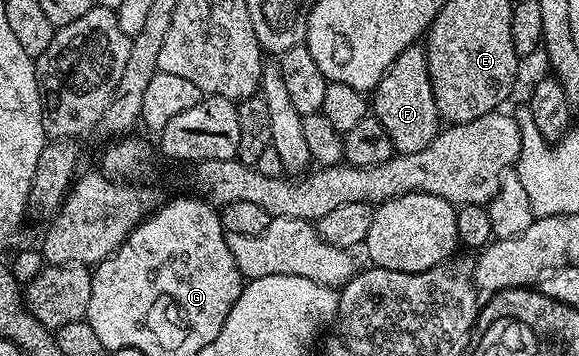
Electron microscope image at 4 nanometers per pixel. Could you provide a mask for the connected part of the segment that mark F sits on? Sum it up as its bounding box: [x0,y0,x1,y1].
[369,44,441,154]

